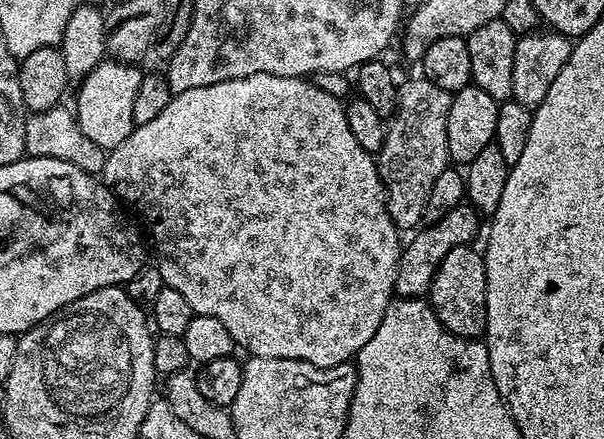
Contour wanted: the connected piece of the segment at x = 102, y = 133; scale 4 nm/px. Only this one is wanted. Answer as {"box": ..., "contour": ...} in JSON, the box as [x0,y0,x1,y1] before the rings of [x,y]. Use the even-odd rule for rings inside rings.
{"box":[73,59,143,151],"contour":[[[104,59],[93,67],[83,79],[78,82],[79,94],[75,97],[73,112],[81,131],[97,147],[110,151],[117,143],[125,143],[125,139],[135,128],[133,119],[133,98],[137,95],[137,87],[141,87],[143,73],[135,63]]]}

